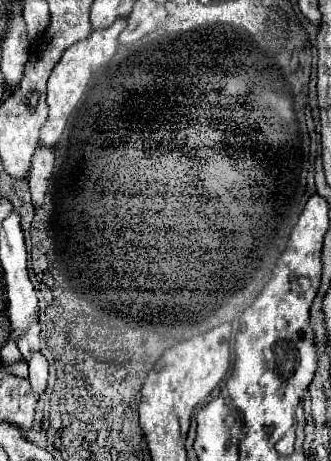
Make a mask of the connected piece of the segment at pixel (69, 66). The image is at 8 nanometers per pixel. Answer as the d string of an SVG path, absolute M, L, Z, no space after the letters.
M117 19L111 27L107 29L93 29L89 33L89 37L85 41L77 41L75 45L71 45L63 57L59 59L59 63L53 67L51 75L49 75L49 81L47 81L47 105L49 105L49 117L47 117L47 123L43 125L41 129L41 145L49 145L53 147L57 143L57 139L61 137L63 129L65 129L65 123L67 123L67 117L71 115L71 111L75 109L75 105L79 103L81 95L85 93L85 87L91 79L91 75L101 69L113 55L115 51L119 49L119 35L121 31L125 29L127 25L127 19Z

